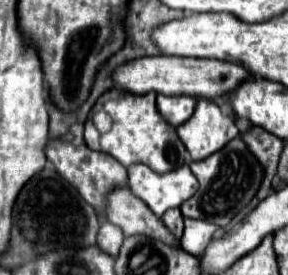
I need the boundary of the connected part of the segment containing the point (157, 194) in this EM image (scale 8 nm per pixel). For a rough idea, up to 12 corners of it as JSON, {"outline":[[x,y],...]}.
{"outline":[[145,164],[127,172],[131,192],[157,216],[197,192],[187,164],[157,174]]}

